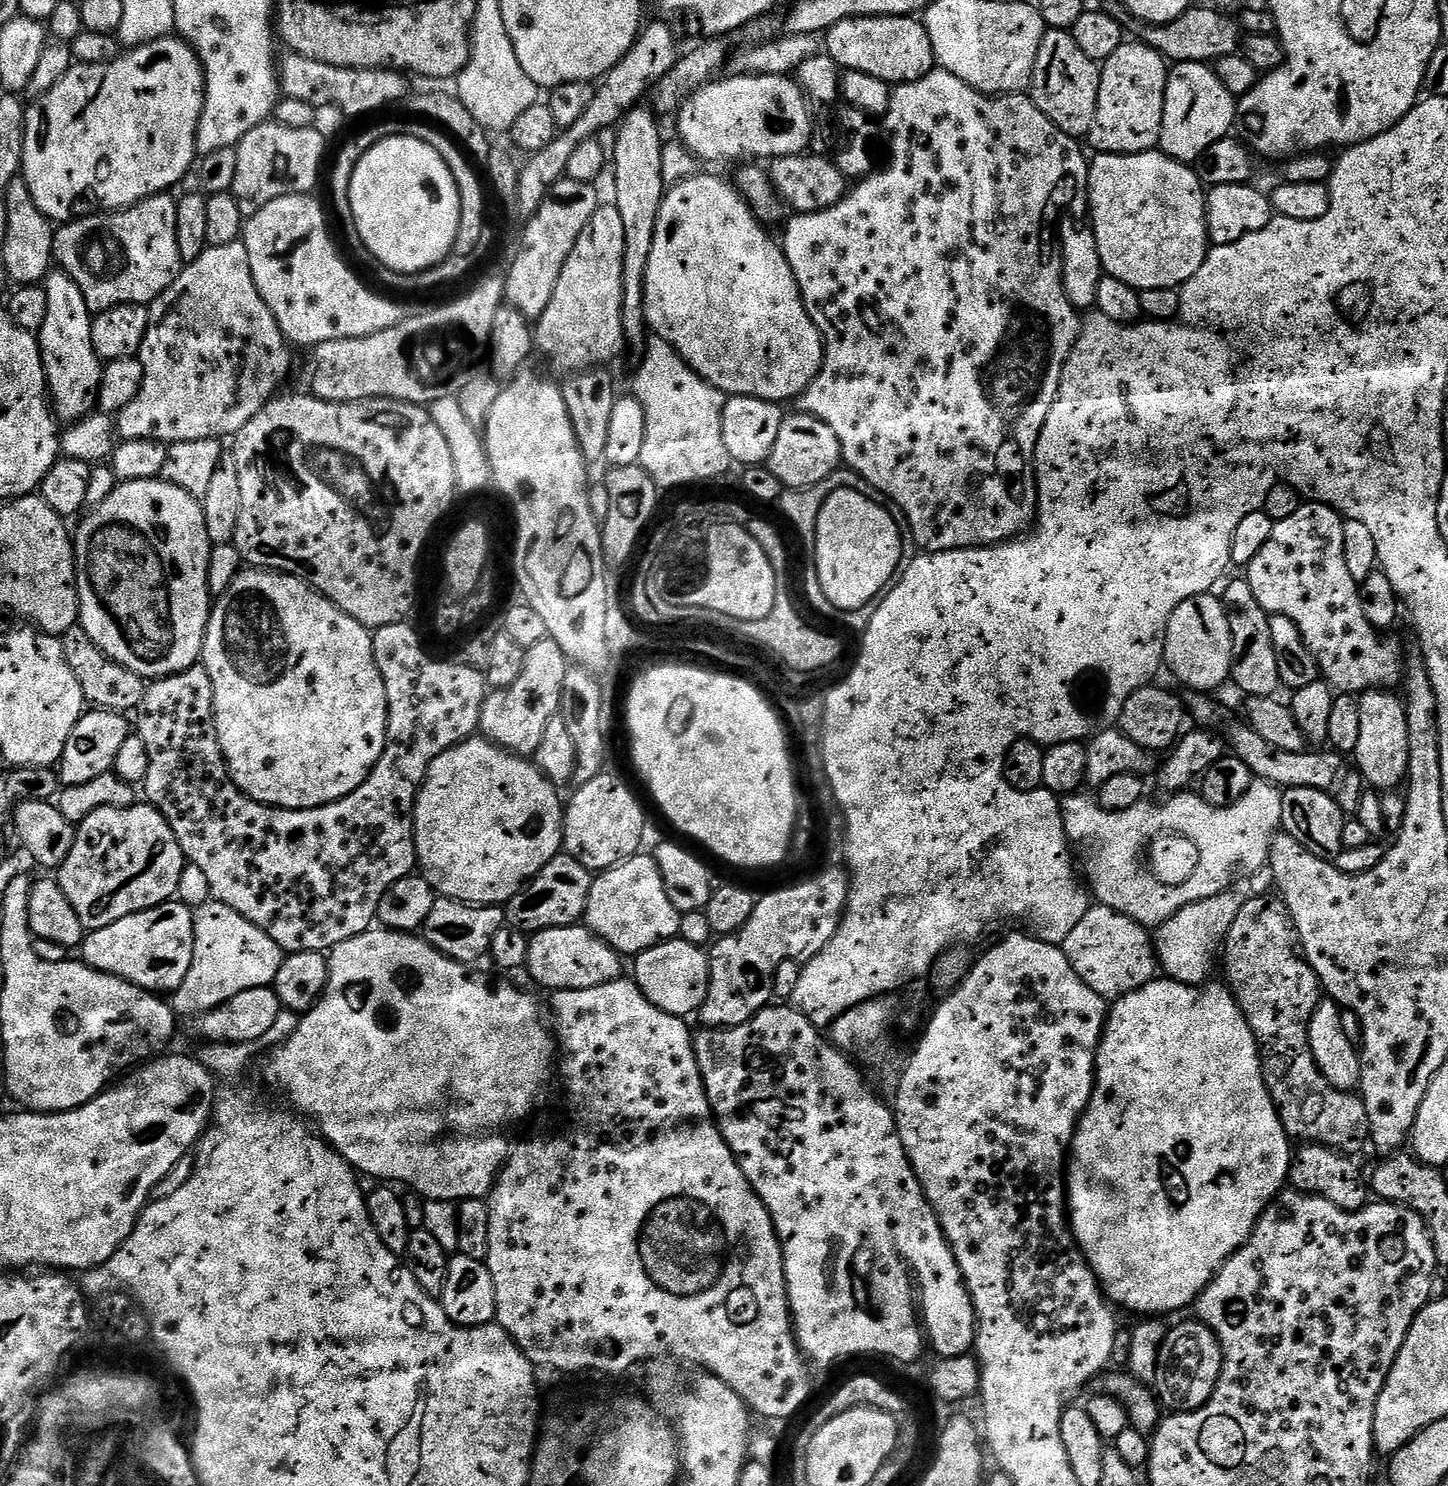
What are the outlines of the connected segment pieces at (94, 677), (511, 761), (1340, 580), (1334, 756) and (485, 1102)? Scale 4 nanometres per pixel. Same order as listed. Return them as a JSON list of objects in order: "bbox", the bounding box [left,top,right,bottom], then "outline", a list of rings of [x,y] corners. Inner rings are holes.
[{"bbox":[62,627,146,714],"outline":[[[82,627],[71,628],[64,633],[62,639],[66,662],[70,662],[70,670],[74,670],[78,686],[82,686],[84,699],[93,709],[128,714],[140,707],[146,687],[143,676],[134,674],[134,670],[126,670],[126,666],[114,662],[88,637]]]},{"bbox":[414,738,565,906],"outline":[[[473,738],[471,740],[463,740],[461,744],[456,744],[450,750],[446,750],[442,754],[438,754],[438,758],[434,758],[434,762],[428,767],[428,773],[424,779],[424,784],[420,787],[420,791],[416,793],[416,811],[414,813],[416,818],[416,859],[418,861],[419,871],[422,873],[425,880],[430,882],[430,886],[439,894],[441,897],[449,900],[461,900],[463,904],[474,904],[477,906],[504,906],[507,905],[508,899],[511,898],[515,892],[519,892],[528,881],[532,880],[537,876],[546,865],[552,861],[556,856],[561,855],[564,846],[564,809],[565,805],[560,804],[560,796],[558,793],[557,785],[552,784],[548,781],[544,775],[541,774],[539,768],[536,767],[535,763],[529,762],[525,757],[517,756],[510,752],[505,752],[503,748],[499,748],[497,744],[492,743],[487,738]]]},{"bbox":[1246,502,1402,694],"outline":[[[1304,502],[1290,518],[1275,521],[1270,539],[1254,562],[1246,566],[1246,579],[1254,598],[1269,616],[1285,616],[1298,626],[1310,654],[1320,667],[1323,679],[1340,694],[1363,694],[1369,690],[1388,690],[1399,685],[1402,680],[1402,652],[1392,640],[1383,640],[1381,633],[1362,614],[1360,605],[1360,585],[1350,578],[1346,566],[1346,554],[1342,554],[1342,530],[1344,517],[1330,506],[1315,502]]]},{"bbox":[1226,722,1346,793],"outline":[[[1244,722],[1234,725],[1229,730],[1228,736],[1226,744],[1231,755],[1246,762],[1246,766],[1250,766],[1255,779],[1277,784],[1281,790],[1313,788],[1331,793],[1339,784],[1341,775],[1346,768],[1344,766],[1345,757],[1339,752],[1331,750],[1305,750],[1302,752],[1278,750],[1278,746],[1266,742],[1266,738],[1262,738],[1262,734],[1258,734]]]},{"bbox":[264,926,554,1202],"outline":[[[383,926],[373,927],[367,932],[358,934],[358,938],[350,938],[350,942],[342,942],[336,948],[333,948],[328,956],[328,981],[324,987],[324,993],[320,995],[320,1000],[313,1008],[308,1009],[299,1017],[300,1025],[297,1023],[293,1027],[292,1033],[288,1035],[288,1039],[283,1044],[275,1045],[271,1050],[272,1053],[268,1056],[268,1061],[264,1064],[264,1076],[272,1084],[277,1084],[286,1095],[292,1099],[291,1107],[295,1109],[301,1117],[307,1118],[318,1129],[319,1135],[323,1136],[328,1144],[336,1153],[339,1154],[347,1164],[352,1165],[357,1173],[364,1176],[374,1176],[380,1182],[389,1182],[391,1180],[399,1180],[406,1182],[409,1189],[415,1195],[423,1198],[425,1201],[429,1200],[449,1200],[453,1202],[461,1202],[463,1200],[483,1200],[491,1193],[492,1187],[496,1185],[496,1180],[500,1176],[500,1169],[508,1163],[508,1153],[510,1151],[510,1143],[508,1144],[508,1128],[515,1126],[519,1120],[524,1120],[536,1108],[536,1099],[540,1096],[540,1091],[544,1088],[544,1083],[548,1080],[548,1072],[553,1071],[554,1060],[552,1058],[552,1048],[554,1052],[554,1036],[548,1028],[544,1025],[544,1018],[540,1014],[540,1004],[528,992],[523,992],[520,988],[515,988],[512,984],[507,984],[504,980],[491,980],[484,972],[479,972],[479,967],[463,964],[454,958],[444,956],[437,948],[430,946],[428,941],[424,939],[423,935],[413,934],[411,932],[393,932],[392,929]]]}]

